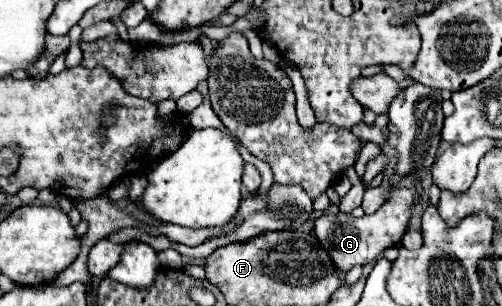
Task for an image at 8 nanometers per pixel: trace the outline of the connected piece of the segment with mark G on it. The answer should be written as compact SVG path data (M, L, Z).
M391 188L389 200L375 212L375 214L365 214L361 218L355 218L351 214L323 214L321 218L315 220L315 236L321 244L323 250L331 256L335 268L339 272L349 272L353 266L367 266L373 264L379 254L391 246L397 246L409 226L413 210L413 196L411 190L407 188Z

